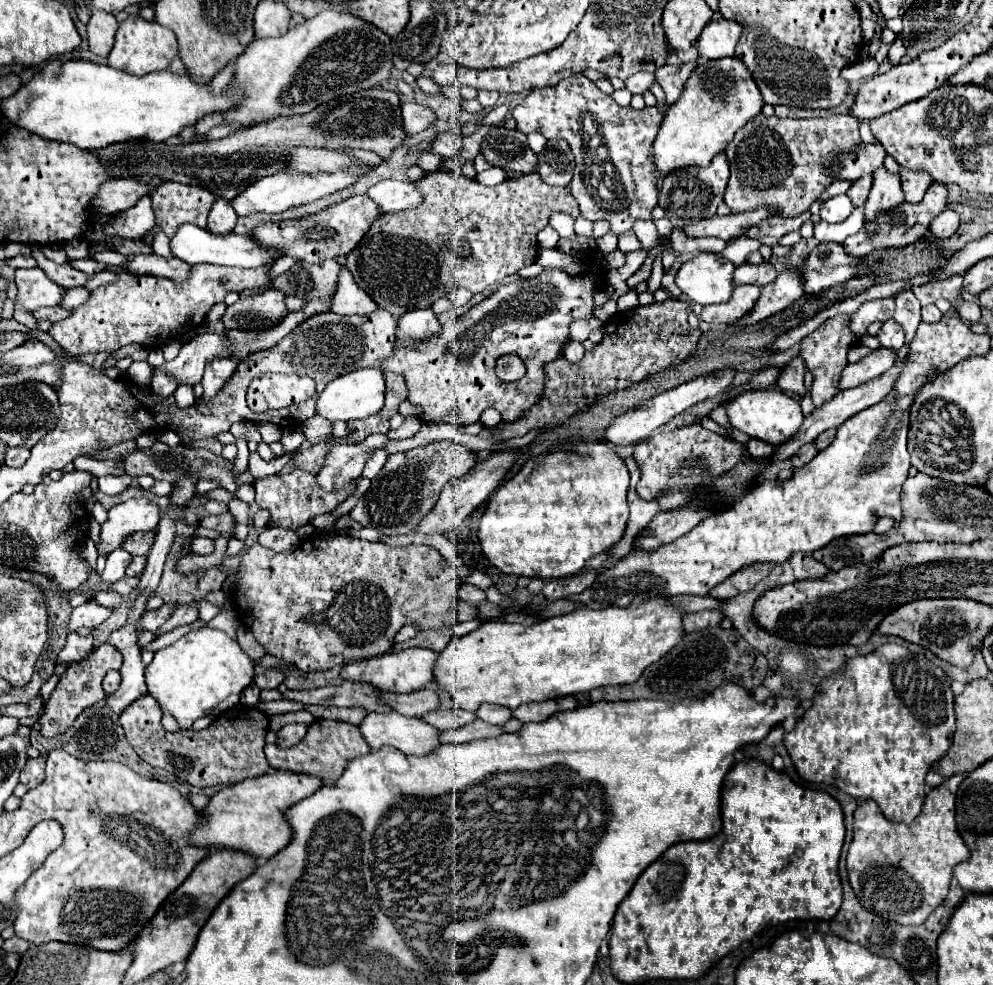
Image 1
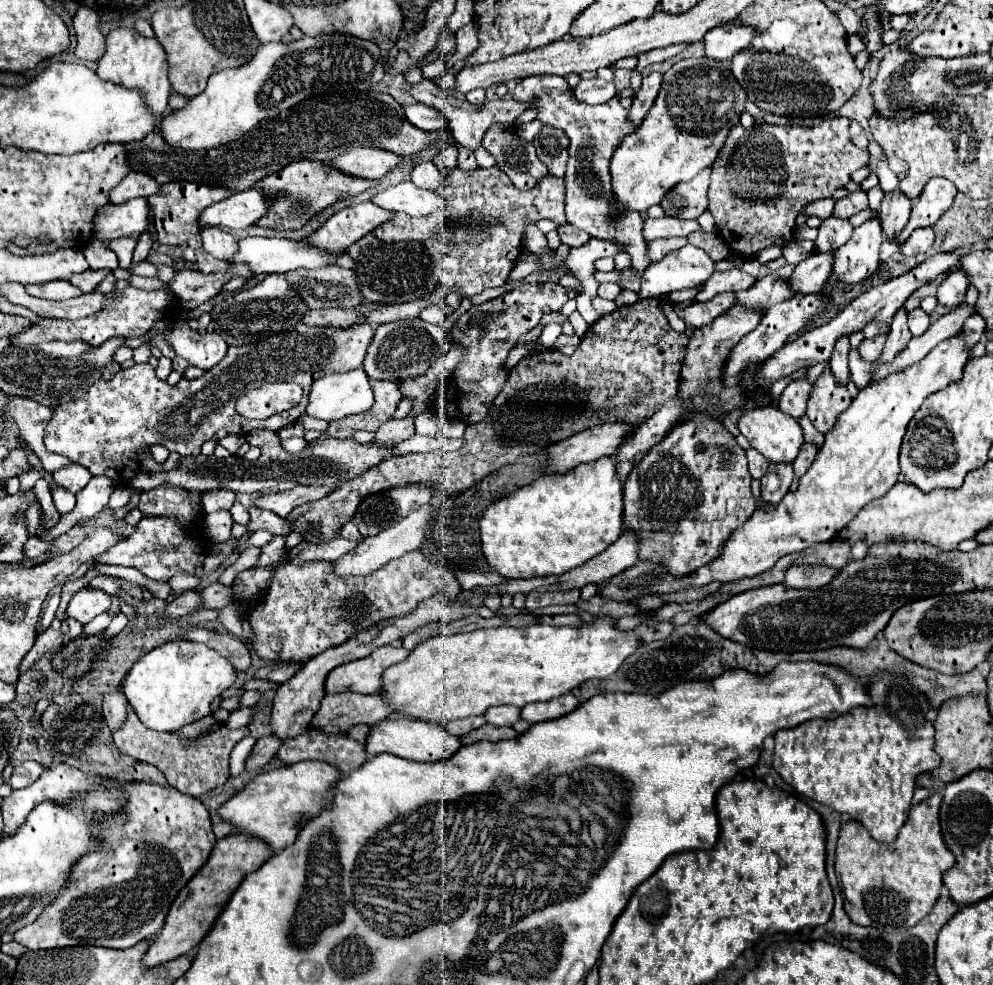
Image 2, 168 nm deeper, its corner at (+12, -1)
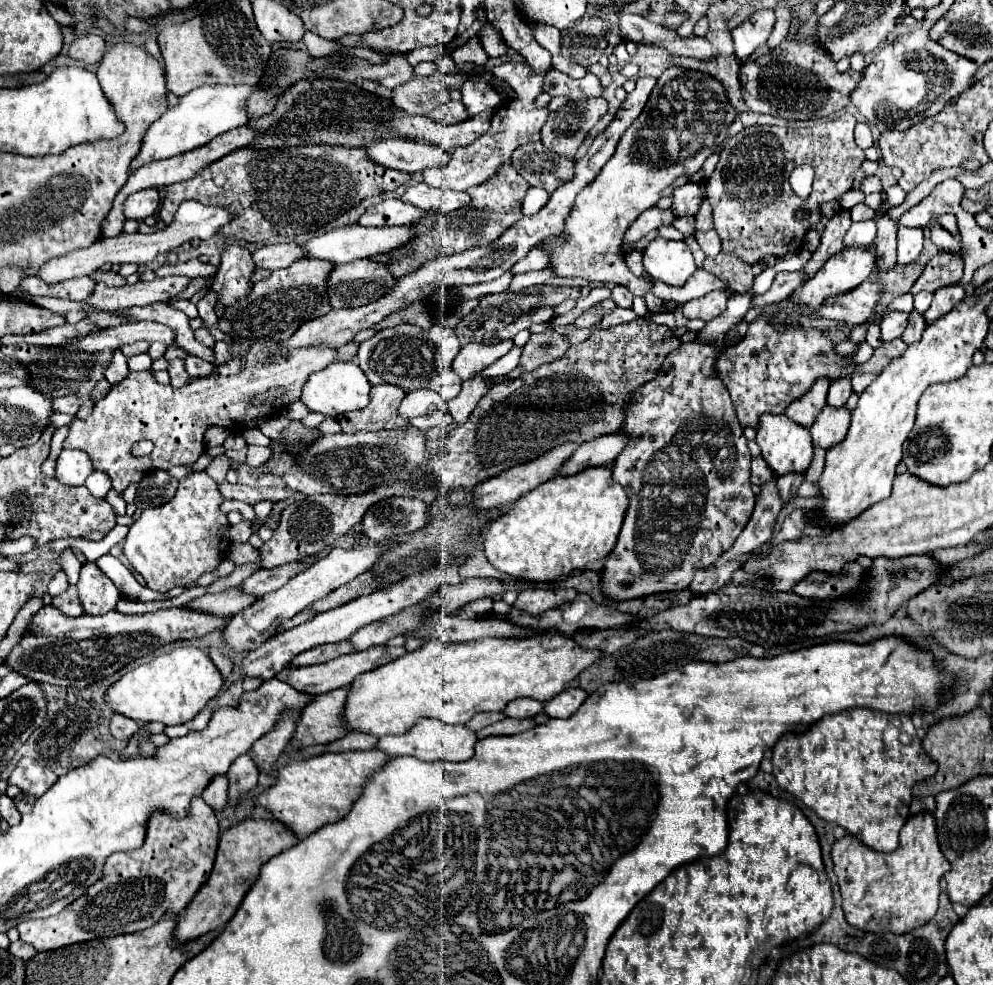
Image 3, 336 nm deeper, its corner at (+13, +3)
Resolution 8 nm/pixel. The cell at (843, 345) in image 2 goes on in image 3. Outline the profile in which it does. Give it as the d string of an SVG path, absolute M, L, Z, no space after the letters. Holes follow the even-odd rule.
M841 378L841 380L833 380L829 386L829 396L827 396L827 404L831 404L833 408L841 408L847 404L847 398L851 396L851 380L849 378Z

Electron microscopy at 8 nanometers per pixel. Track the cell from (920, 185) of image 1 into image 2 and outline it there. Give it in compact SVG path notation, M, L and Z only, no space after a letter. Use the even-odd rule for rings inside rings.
M898 188L892 192L886 192L882 206L880 206L880 220L884 234L892 240L908 222L910 218L910 208L912 208L912 198L906 198L904 192Z

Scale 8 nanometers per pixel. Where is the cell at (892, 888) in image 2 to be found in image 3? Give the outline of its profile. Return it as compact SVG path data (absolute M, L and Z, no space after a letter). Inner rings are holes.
M929 812L911 816L901 828L899 848L891 854L877 854L851 834L835 842L833 850L835 876L843 898L845 920L865 932L907 934L927 924L939 904L939 880L949 870L949 862L939 850L935 818Z

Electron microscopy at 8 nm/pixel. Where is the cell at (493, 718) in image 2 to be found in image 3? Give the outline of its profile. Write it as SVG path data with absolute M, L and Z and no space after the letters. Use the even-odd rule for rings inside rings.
M519 698L519 700L513 700L511 704L507 704L507 708L503 712L507 716L511 716L511 718L533 718L541 710L543 710L543 702L541 700Z

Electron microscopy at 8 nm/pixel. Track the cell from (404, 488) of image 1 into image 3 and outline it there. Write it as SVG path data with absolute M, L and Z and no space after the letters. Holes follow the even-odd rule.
M391 496L367 510L363 516L363 530L371 540L385 540L417 532L427 526L427 504L417 498Z

